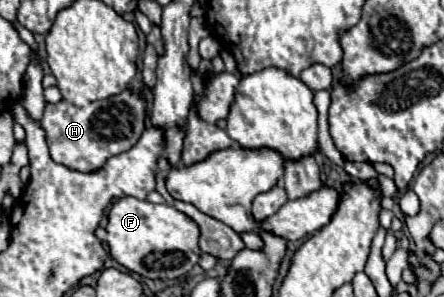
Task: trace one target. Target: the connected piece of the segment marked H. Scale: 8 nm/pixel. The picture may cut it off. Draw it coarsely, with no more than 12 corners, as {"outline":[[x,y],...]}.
{"outline":[[130,90],[76,108],[46,104],[56,164],[92,172],[138,142],[146,104]]}

